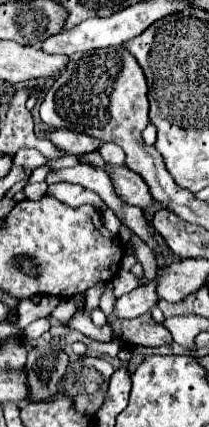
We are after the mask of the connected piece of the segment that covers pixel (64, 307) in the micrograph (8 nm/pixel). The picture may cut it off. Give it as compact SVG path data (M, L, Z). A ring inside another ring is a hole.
M61 298L60 303L54 308L54 318L60 322L66 322L76 312L76 305L73 298Z

